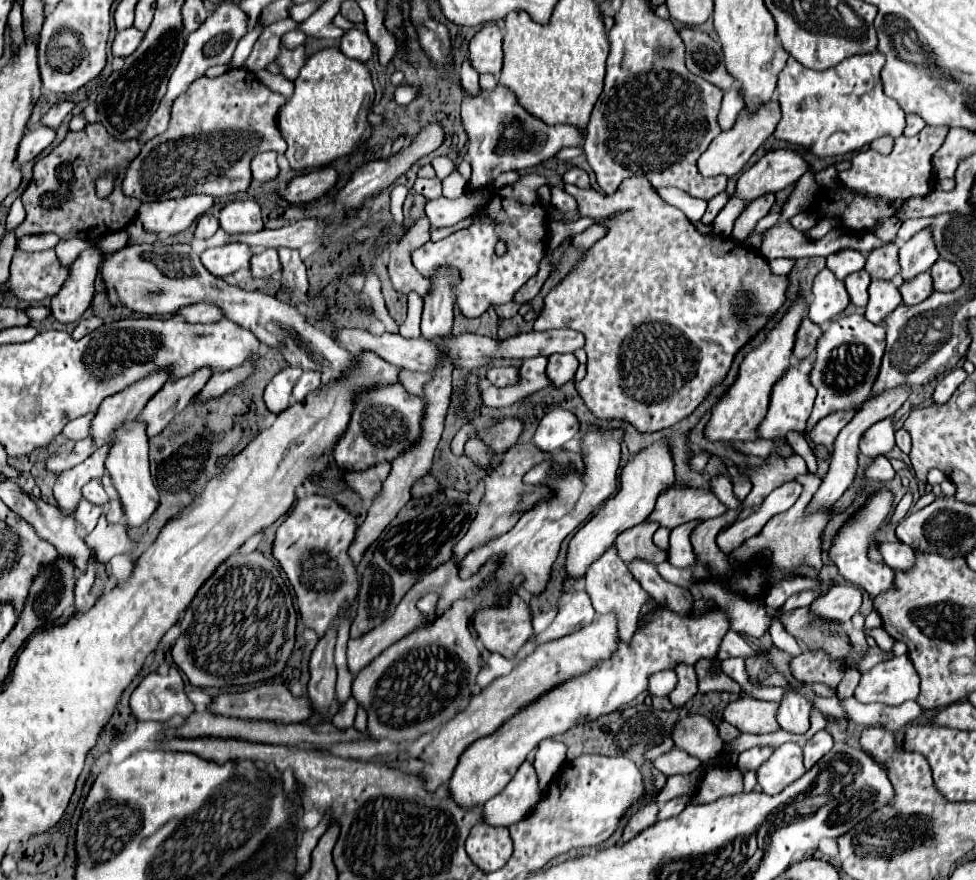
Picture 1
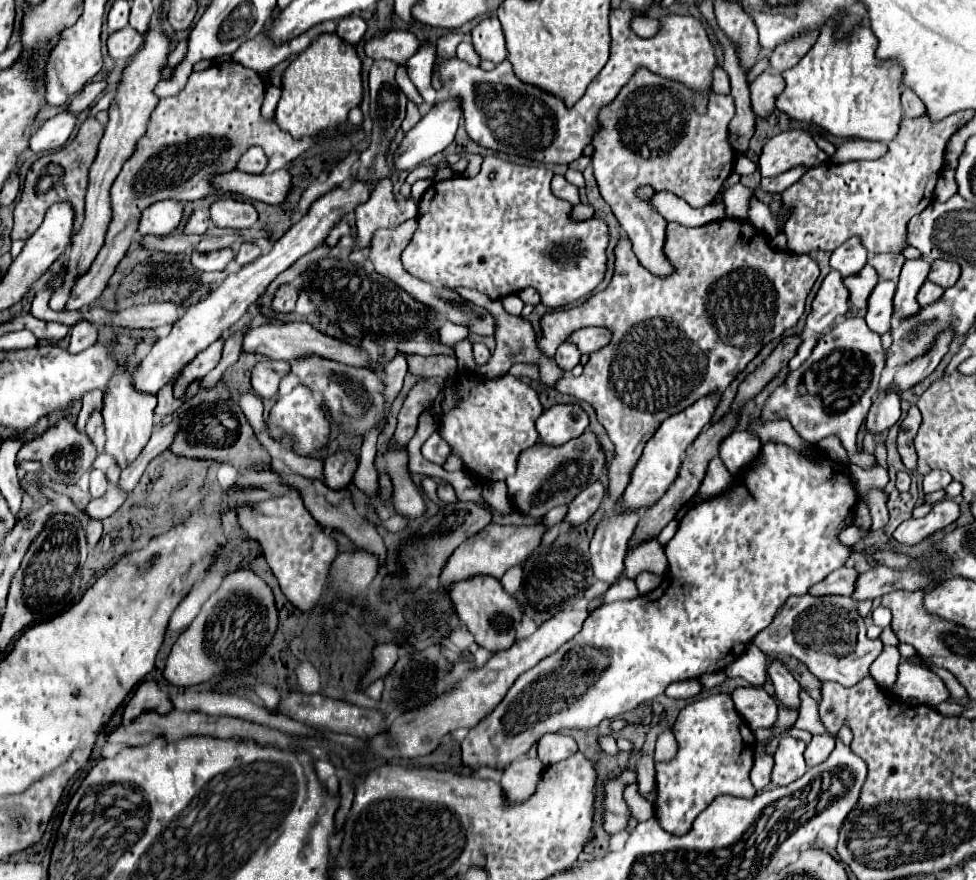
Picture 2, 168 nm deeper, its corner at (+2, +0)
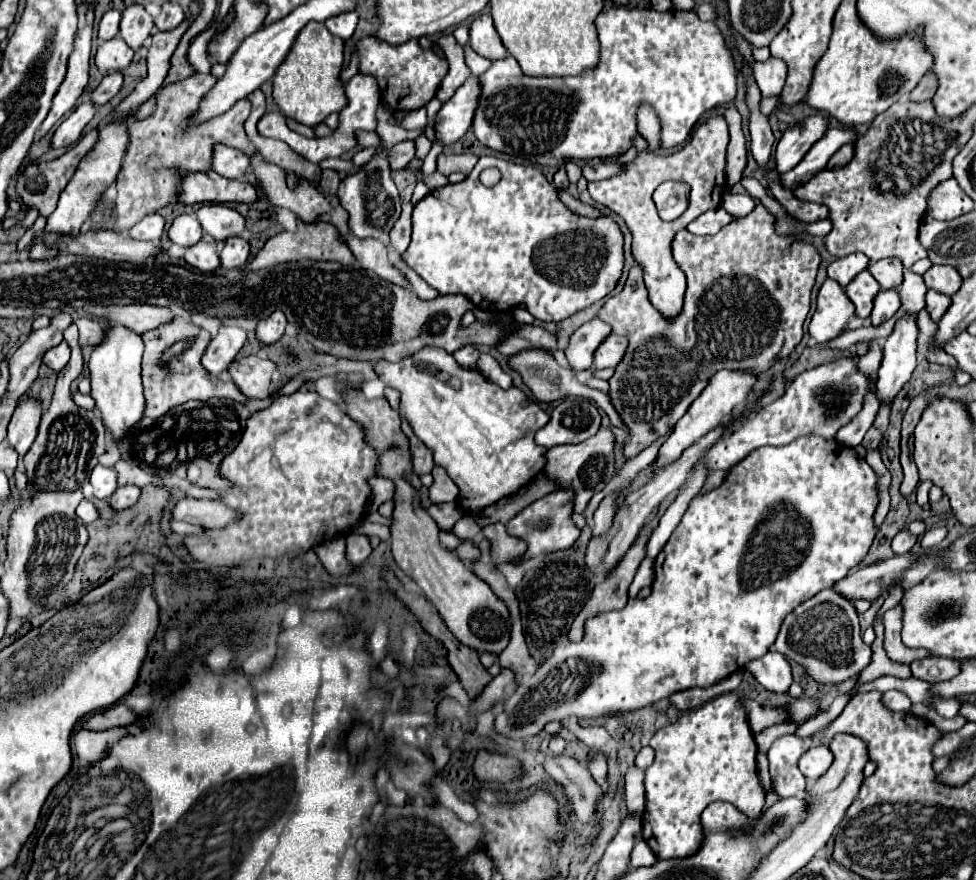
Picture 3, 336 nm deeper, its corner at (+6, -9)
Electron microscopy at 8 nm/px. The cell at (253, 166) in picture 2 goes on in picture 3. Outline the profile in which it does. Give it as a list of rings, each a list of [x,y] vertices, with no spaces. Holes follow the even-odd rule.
[[[215,146],[213,170],[225,178],[245,178],[251,158],[241,150],[231,150],[227,146]]]

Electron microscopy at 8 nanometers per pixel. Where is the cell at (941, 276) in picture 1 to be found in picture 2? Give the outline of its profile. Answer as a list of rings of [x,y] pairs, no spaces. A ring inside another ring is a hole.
[[[939,259],[939,261],[933,261],[931,265],[931,271],[929,271],[929,281],[941,285],[943,289],[949,289],[957,283],[959,279],[959,263],[953,263],[953,261],[945,261],[945,259]]]

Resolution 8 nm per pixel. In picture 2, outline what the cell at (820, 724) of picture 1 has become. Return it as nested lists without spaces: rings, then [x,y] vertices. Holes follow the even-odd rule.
[[[841,595],[791,597],[753,643],[767,655],[793,655],[803,661],[817,679],[835,681],[843,687],[853,687],[865,679],[871,663],[883,651],[881,639],[869,639],[865,635],[865,621],[859,617],[855,601]]]

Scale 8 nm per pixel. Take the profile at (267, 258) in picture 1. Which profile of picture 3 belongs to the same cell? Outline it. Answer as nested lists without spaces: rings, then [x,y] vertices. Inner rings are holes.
[[[227,238],[225,248],[221,252],[223,268],[241,268],[249,258],[249,242],[245,238]]]

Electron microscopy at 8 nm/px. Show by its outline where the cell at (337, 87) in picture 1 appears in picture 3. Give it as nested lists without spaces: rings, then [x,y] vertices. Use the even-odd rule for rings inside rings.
[[[351,12],[351,14],[339,14],[339,18],[329,18],[325,24],[311,22],[303,28],[303,32],[299,32],[299,38],[295,40],[291,52],[287,54],[285,62],[277,68],[273,76],[273,98],[279,106],[279,112],[285,118],[315,128],[329,114],[341,112],[347,106],[345,82],[341,80],[343,40],[349,40],[355,28],[357,28],[357,12]]]

